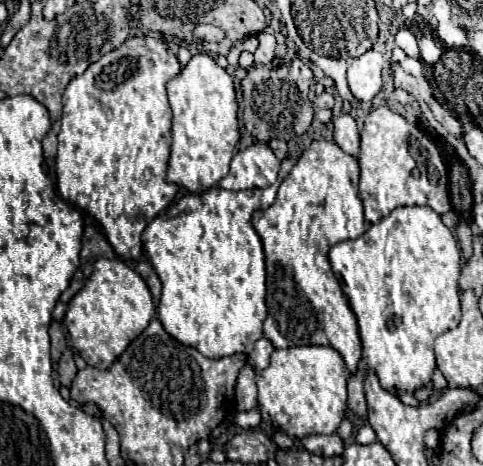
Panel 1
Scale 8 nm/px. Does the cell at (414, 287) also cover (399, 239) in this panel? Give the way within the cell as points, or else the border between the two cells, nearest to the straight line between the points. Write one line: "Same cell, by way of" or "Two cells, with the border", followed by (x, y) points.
Same cell, by way of (404, 262)

